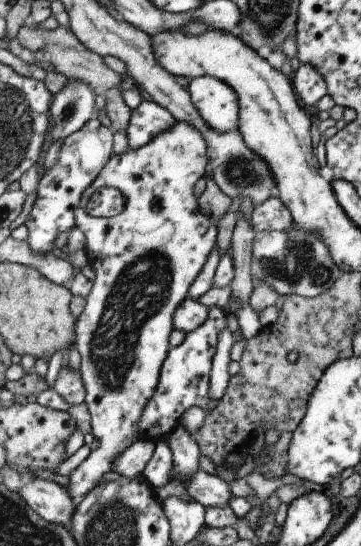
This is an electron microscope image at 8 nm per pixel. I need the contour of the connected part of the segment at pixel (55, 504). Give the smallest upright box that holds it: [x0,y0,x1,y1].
[18,478,76,528]

